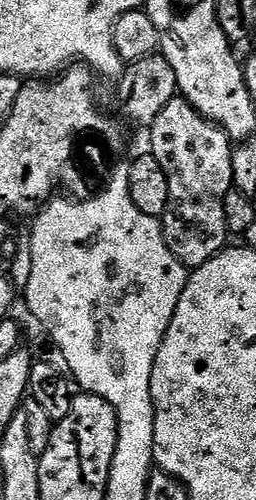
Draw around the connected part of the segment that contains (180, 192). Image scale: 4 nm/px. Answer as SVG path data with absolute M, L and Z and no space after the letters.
M175 97L164 105L160 117L148 128L150 135L149 154L160 161L168 177L168 209L161 217L162 236L170 250L187 269L204 265L216 257L228 243L228 232L224 221L224 197L234 186L232 181L232 140L221 127L208 121L188 100Z

